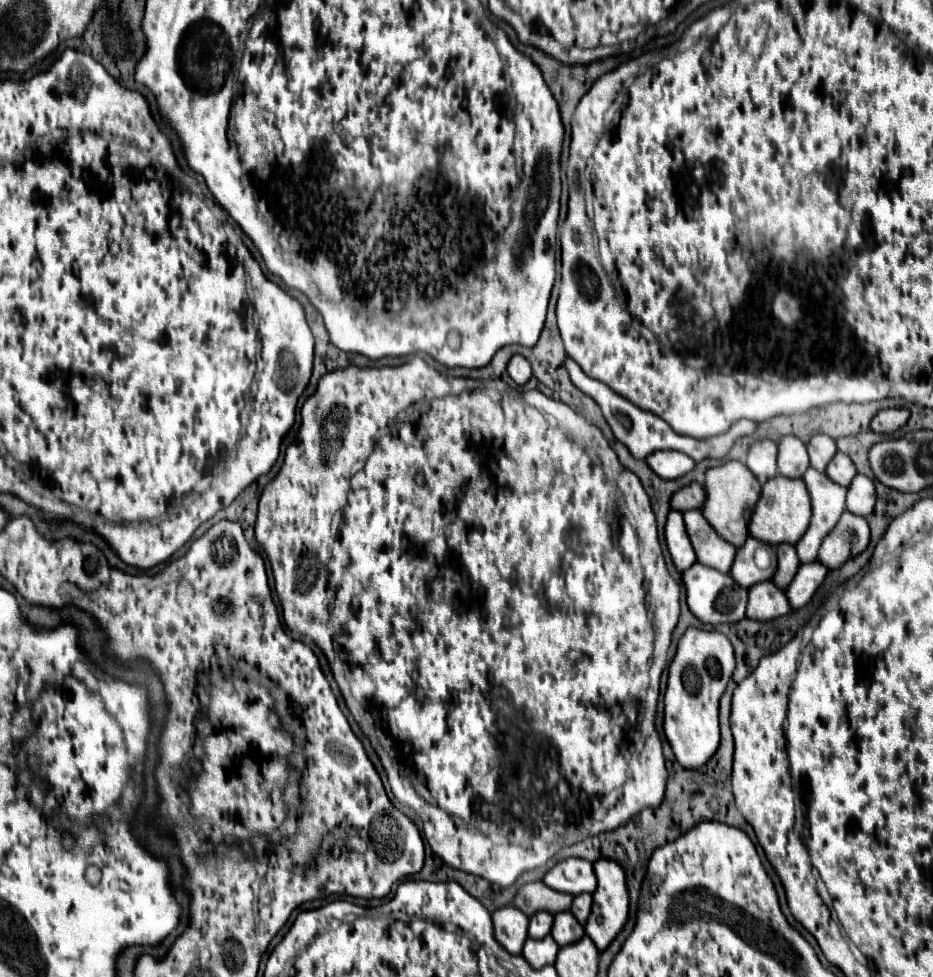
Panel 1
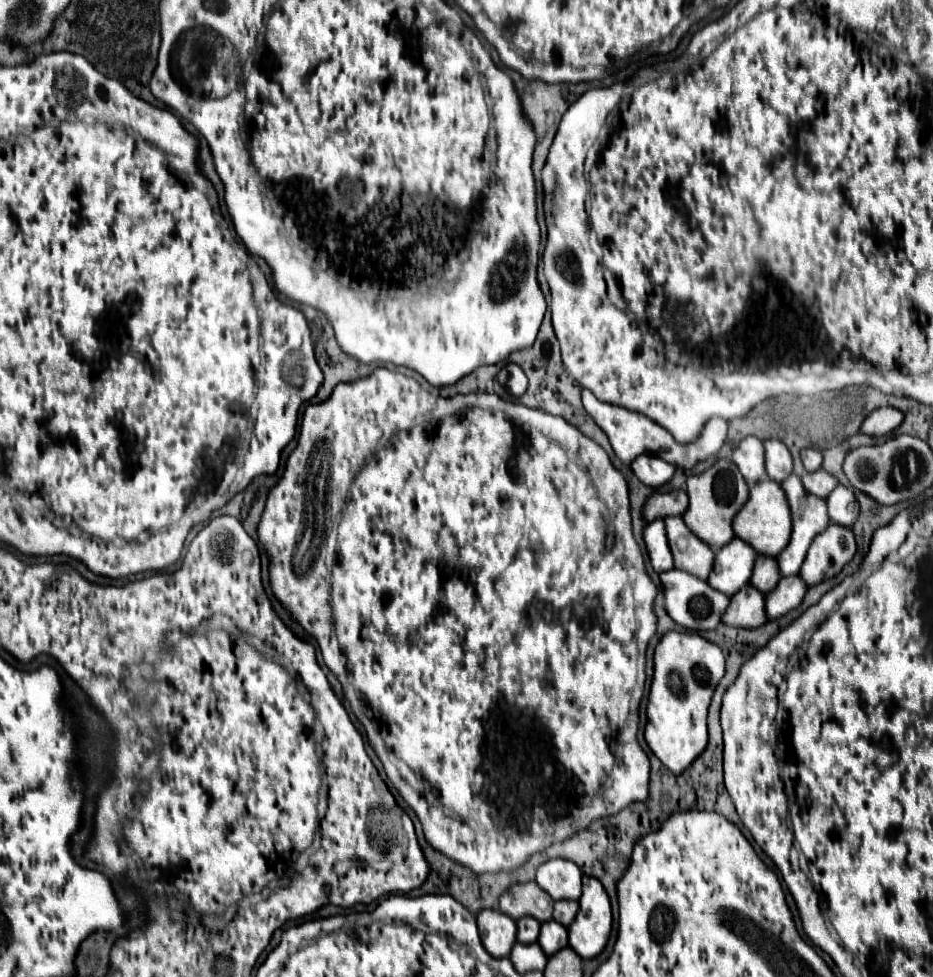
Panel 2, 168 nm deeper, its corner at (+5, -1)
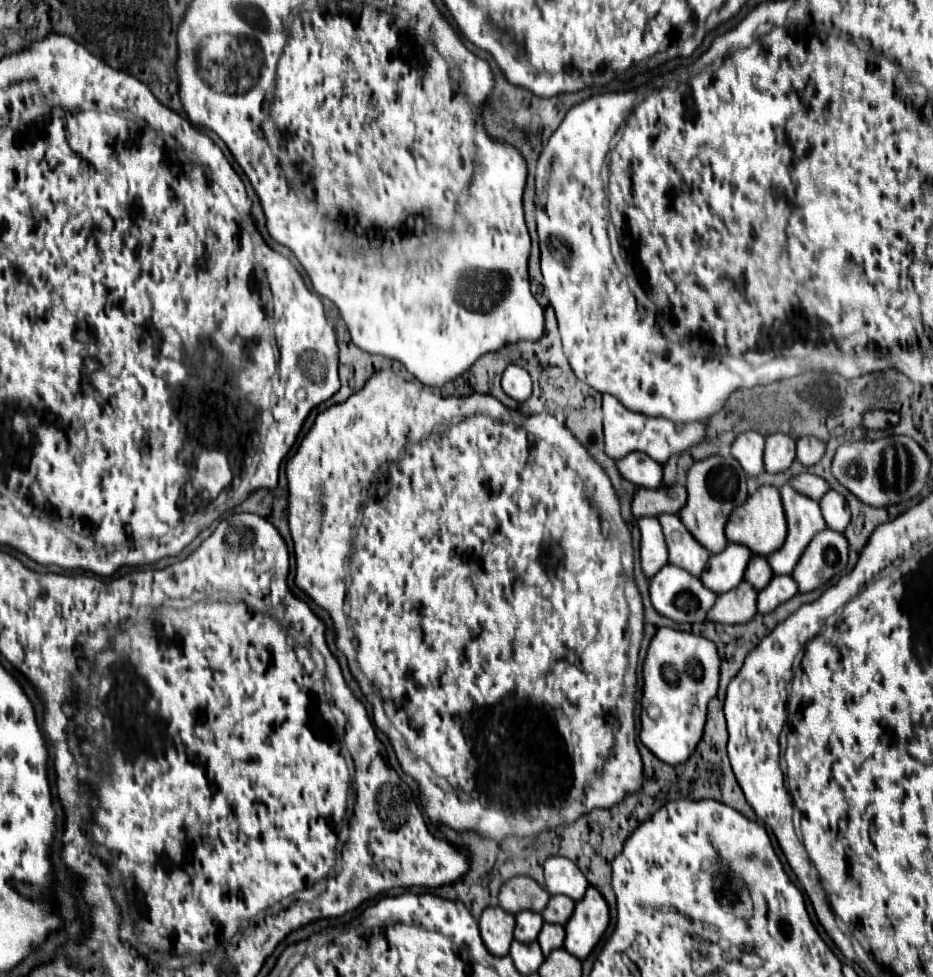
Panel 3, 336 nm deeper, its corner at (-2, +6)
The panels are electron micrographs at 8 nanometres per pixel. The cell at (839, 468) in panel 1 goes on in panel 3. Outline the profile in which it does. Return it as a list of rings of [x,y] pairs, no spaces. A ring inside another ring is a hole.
[[[802,472],[800,476],[792,478],[790,484],[792,484],[798,492],[806,494],[806,496],[812,498],[812,500],[820,500],[820,498],[830,490],[830,484],[828,484],[824,478],[812,474],[812,472]]]

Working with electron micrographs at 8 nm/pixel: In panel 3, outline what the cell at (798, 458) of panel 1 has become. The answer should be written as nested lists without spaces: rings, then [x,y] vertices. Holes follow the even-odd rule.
[[[770,434],[764,448],[764,470],[778,474],[790,468],[796,458],[796,442],[786,434]]]

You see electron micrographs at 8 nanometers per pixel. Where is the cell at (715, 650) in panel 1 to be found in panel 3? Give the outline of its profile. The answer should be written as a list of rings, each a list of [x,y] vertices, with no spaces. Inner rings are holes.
[[[660,628],[652,638],[644,660],[640,740],[662,762],[670,766],[684,764],[700,744],[706,724],[706,706],[718,690],[720,662],[718,650],[708,638],[674,628]]]

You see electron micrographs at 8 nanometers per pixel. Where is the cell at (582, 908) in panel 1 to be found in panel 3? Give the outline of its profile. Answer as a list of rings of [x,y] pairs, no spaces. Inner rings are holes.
[[[552,896],[546,910],[542,912],[544,916],[544,922],[550,922],[550,924],[566,924],[570,920],[570,914],[574,912],[574,906],[576,902],[572,898],[566,898],[566,896]]]

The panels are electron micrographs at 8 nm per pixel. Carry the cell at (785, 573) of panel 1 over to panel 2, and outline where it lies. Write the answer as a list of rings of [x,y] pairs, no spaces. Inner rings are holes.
[[[759,555],[755,559],[755,565],[753,565],[753,573],[751,573],[751,585],[755,589],[759,589],[761,593],[769,593],[771,589],[775,589],[775,585],[779,583],[779,569],[775,565],[775,559],[773,557],[765,557],[765,555]]]

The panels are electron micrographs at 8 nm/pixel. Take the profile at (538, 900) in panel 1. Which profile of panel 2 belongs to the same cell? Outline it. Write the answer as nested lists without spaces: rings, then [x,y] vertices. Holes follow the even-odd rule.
[[[525,883],[525,885],[511,885],[499,899],[499,909],[509,915],[511,919],[521,919],[525,915],[535,917],[537,921],[545,923],[553,919],[553,899],[547,897],[547,893],[543,893],[543,889],[539,889],[539,885],[533,883]]]

